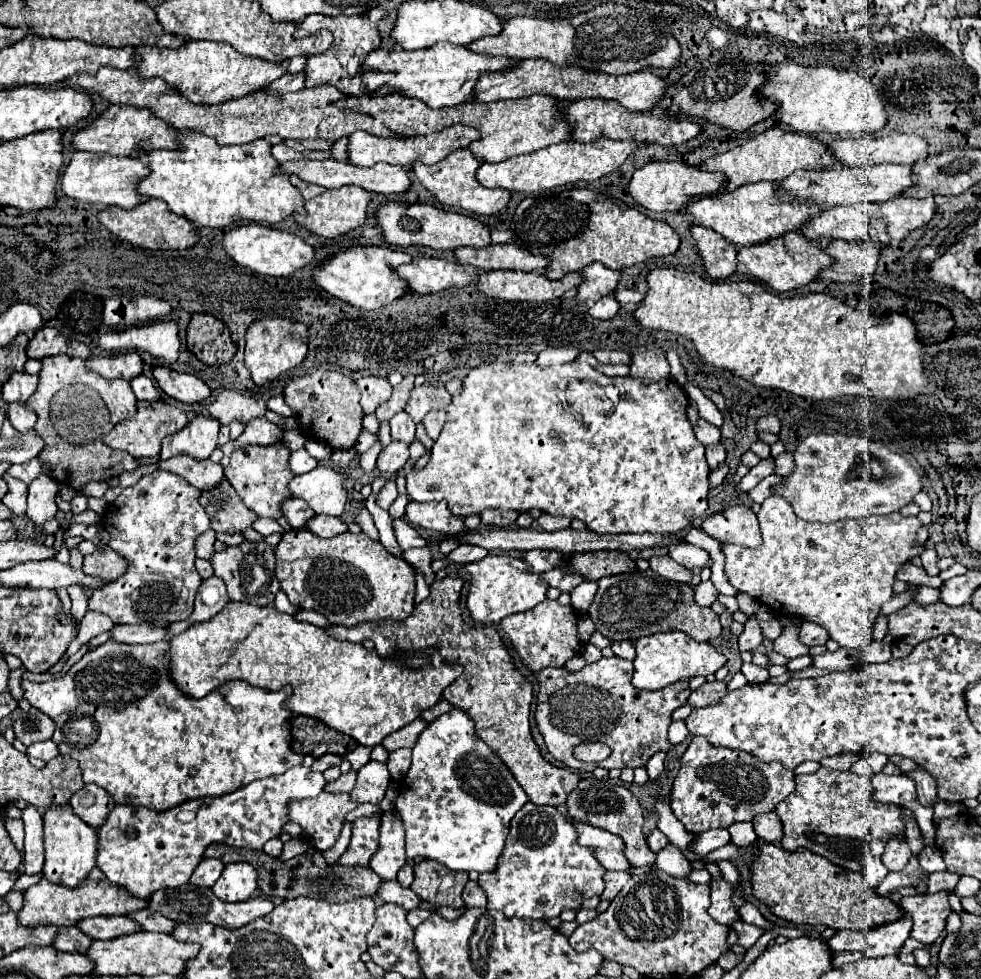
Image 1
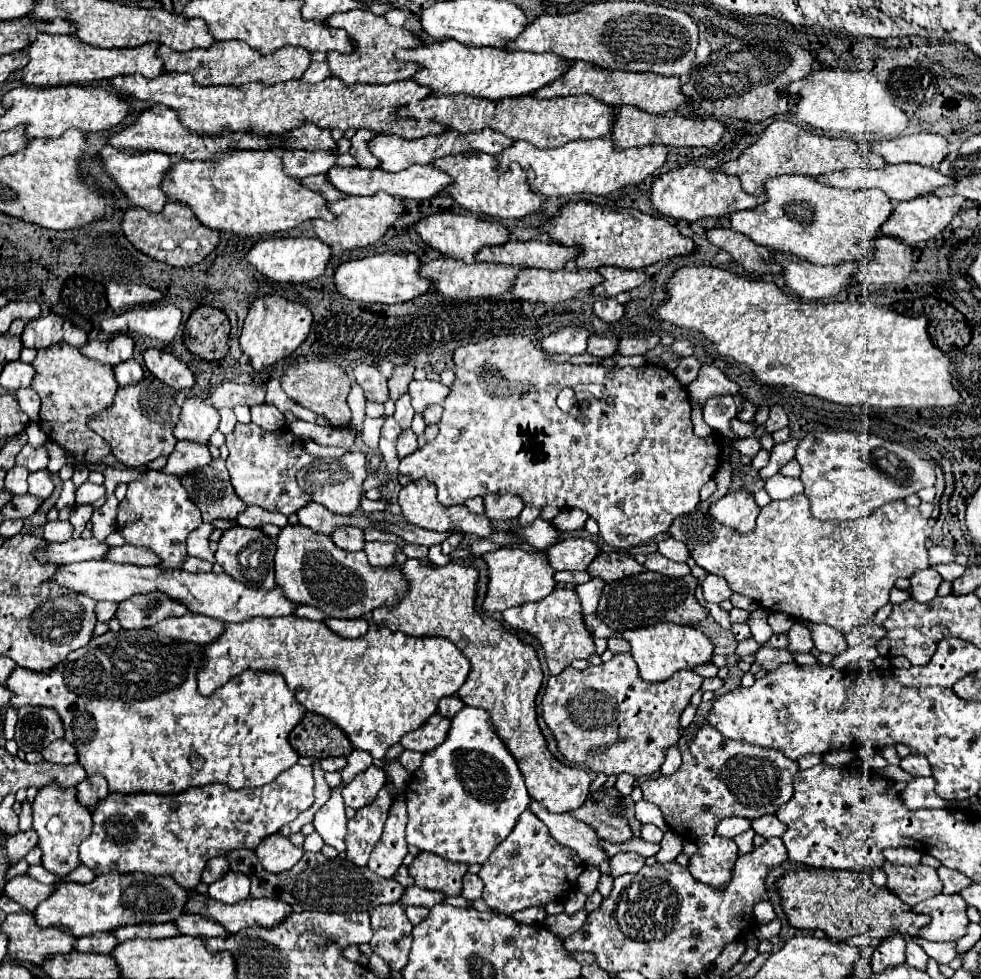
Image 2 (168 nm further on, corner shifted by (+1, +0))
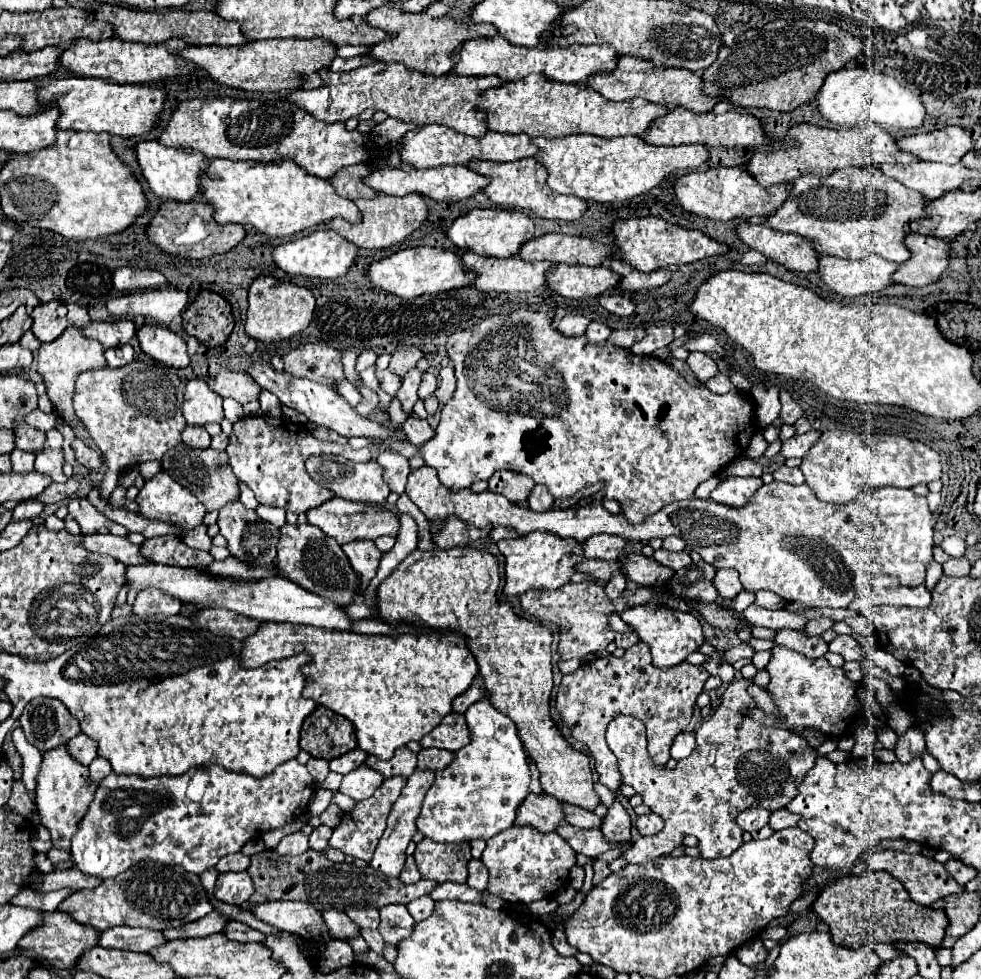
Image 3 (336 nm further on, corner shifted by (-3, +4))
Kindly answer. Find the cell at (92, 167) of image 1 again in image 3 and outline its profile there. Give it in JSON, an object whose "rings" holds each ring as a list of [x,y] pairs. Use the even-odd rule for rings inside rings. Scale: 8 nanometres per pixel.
{"rings":[[[158,140],[140,142],[136,146],[136,156],[142,168],[142,174],[150,186],[150,190],[160,198],[172,198],[178,202],[190,202],[200,192],[200,178],[202,172],[208,170],[208,158],[196,150],[182,150],[182,148],[168,148],[162,146]]]}

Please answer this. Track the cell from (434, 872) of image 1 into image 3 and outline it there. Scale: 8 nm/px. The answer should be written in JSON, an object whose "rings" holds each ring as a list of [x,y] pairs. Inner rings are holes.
{"rings":[[[424,838],[422,842],[418,842],[414,858],[422,878],[438,882],[466,882],[468,876],[466,866],[472,856],[468,842],[442,844]]]}

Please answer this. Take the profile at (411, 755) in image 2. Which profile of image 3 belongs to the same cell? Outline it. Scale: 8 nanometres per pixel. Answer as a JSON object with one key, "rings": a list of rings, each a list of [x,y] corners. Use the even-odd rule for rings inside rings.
{"rings":[[[424,748],[418,754],[418,766],[420,768],[430,768],[434,772],[444,770],[452,760],[454,760],[454,752],[438,750],[438,748]]]}

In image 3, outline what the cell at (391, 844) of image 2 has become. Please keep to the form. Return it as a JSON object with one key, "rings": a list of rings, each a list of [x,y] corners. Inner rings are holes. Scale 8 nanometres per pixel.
{"rings":[[[416,768],[416,770],[408,776],[408,782],[406,782],[402,794],[398,796],[398,800],[394,802],[392,812],[390,812],[390,816],[388,816],[388,828],[384,830],[384,834],[382,834],[378,846],[376,846],[376,852],[374,852],[372,860],[370,860],[370,866],[372,866],[374,870],[380,870],[382,874],[394,876],[394,878],[400,876],[400,872],[402,872],[402,868],[404,868],[404,862],[406,862],[406,848],[408,848],[412,836],[418,832],[418,828],[416,828],[416,818],[418,818],[418,814],[420,814],[422,798],[424,798],[426,790],[428,790],[432,784],[434,784],[434,772],[432,772],[432,770],[420,770],[420,768]]]}

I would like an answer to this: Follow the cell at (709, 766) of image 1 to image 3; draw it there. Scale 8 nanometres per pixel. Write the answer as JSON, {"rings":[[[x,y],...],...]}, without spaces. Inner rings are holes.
{"rings":[[[736,680],[730,682],[720,706],[716,712],[696,730],[696,748],[694,752],[680,760],[674,770],[668,770],[666,766],[654,766],[648,752],[644,750],[644,724],[638,718],[632,716],[618,716],[614,722],[610,722],[606,740],[610,750],[618,758],[618,770],[622,784],[628,784],[636,790],[636,794],[642,796],[642,804],[648,806],[652,812],[664,818],[664,828],[654,834],[646,836],[634,842],[634,846],[622,856],[628,862],[648,862],[652,858],[660,858],[664,854],[670,854],[674,848],[678,848],[684,840],[684,836],[692,834],[700,840],[698,848],[702,858],[720,858],[730,856],[734,850],[742,846],[742,828],[736,824],[736,816],[752,806],[760,806],[766,810],[780,810],[786,808],[786,804],[798,794],[800,778],[806,776],[806,772],[814,766],[818,752],[798,734],[784,730],[784,728],[768,728],[762,722],[752,720],[750,716],[740,714],[744,708],[756,708],[754,698],[748,694],[748,686],[752,680]]]}

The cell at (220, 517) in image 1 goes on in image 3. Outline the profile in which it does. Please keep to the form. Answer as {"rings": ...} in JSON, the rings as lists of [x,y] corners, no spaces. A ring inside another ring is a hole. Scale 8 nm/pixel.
{"rings":[[[178,444],[170,448],[162,456],[162,470],[172,476],[176,482],[184,484],[204,506],[206,510],[220,510],[230,500],[238,500],[238,478],[234,476],[226,452],[218,452],[212,448],[182,448],[186,444]]]}

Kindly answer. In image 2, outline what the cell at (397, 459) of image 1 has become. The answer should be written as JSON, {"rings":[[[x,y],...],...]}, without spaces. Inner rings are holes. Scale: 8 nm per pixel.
{"rings":[[[402,430],[398,440],[396,440],[396,454],[398,454],[398,458],[410,456],[416,450],[418,450],[418,438],[414,436],[414,432],[412,430]]]}

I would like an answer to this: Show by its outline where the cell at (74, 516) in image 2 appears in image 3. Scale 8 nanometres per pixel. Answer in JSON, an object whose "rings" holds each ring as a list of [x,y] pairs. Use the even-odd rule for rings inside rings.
{"rings":[[[140,360],[120,368],[98,368],[86,370],[76,380],[74,390],[74,412],[84,424],[86,432],[102,452],[108,462],[108,472],[102,480],[102,498],[108,498],[112,492],[112,480],[134,466],[140,466],[148,460],[160,460],[170,448],[180,440],[186,420],[182,416],[182,380],[176,370],[160,364],[156,360]]]}

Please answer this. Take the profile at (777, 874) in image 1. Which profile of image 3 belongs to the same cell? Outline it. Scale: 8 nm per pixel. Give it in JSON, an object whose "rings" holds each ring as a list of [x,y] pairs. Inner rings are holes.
{"rings":[[[886,872],[842,876],[818,894],[812,908],[816,916],[830,926],[832,940],[846,948],[862,948],[868,942],[924,942],[936,950],[942,946],[948,926],[946,912],[916,904],[902,884]]]}

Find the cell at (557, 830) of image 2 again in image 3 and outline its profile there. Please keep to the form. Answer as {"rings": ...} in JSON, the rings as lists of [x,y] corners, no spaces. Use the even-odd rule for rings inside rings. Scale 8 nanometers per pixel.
{"rings":[[[528,794],[518,806],[516,826],[532,826],[538,832],[554,832],[562,822],[562,804],[548,794]]]}

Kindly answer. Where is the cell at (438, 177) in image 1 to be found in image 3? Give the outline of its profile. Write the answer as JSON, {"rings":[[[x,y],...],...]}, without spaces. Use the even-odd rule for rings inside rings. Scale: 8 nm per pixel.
{"rings":[[[524,158],[516,162],[506,162],[506,164],[494,164],[494,162],[478,162],[478,164],[468,164],[474,168],[478,174],[486,174],[490,178],[488,188],[484,188],[486,196],[502,206],[502,208],[512,208],[512,210],[526,210],[534,216],[540,218],[550,218],[550,220],[580,220],[580,216],[588,210],[586,200],[580,200],[576,196],[564,196],[548,188],[546,178],[548,170],[536,160],[536,158]]]}

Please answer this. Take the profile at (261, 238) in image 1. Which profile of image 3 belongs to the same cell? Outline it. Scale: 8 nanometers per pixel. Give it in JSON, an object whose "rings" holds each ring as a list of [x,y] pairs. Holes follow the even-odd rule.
{"rings":[[[318,230],[310,236],[290,240],[274,250],[274,262],[288,274],[300,274],[308,278],[342,278],[350,270],[358,256],[358,248],[344,240],[334,230]]]}

